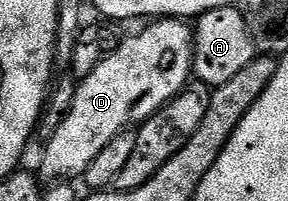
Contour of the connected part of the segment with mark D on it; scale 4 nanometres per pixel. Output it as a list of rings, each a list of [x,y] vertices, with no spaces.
[[[157,19],[146,29],[138,31],[134,37],[126,36],[118,49],[107,55],[91,71],[91,75],[80,78],[75,91],[75,103],[71,103],[71,111],[67,111],[67,119],[59,123],[59,131],[51,135],[49,141],[44,142],[45,154],[41,157],[41,173],[39,177],[45,183],[61,183],[66,179],[77,179],[85,174],[87,167],[119,135],[124,129],[130,128],[134,123],[143,123],[149,117],[154,117],[173,96],[180,93],[186,85],[190,84],[193,72],[193,30],[192,24],[181,19]]]

